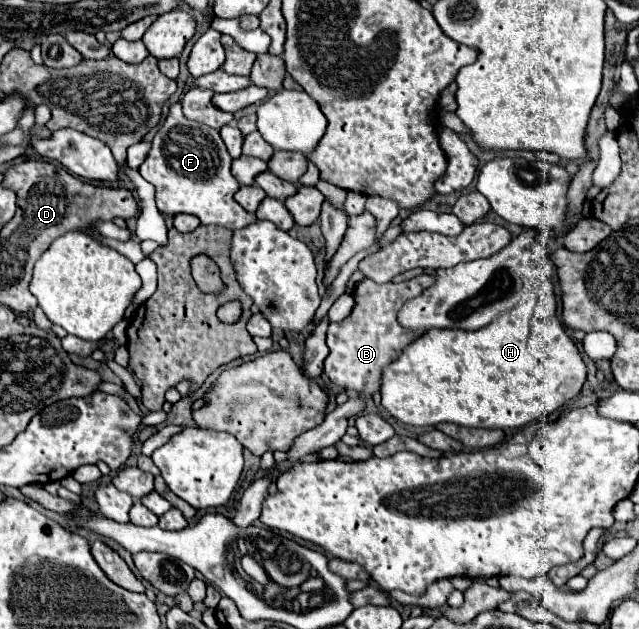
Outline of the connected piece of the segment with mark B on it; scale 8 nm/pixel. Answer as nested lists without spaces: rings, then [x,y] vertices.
[[[420,275],[404,283],[386,285],[378,285],[364,277],[360,283],[356,283],[352,293],[354,309],[350,317],[346,317],[342,323],[328,325],[326,345],[330,353],[324,361],[326,377],[350,395],[376,395],[382,385],[380,379],[384,367],[394,363],[402,355],[402,349],[406,349],[418,337],[418,333],[410,333],[410,329],[402,329],[402,325],[398,325],[398,309],[402,309],[406,301],[418,297],[432,283],[434,275]]]

